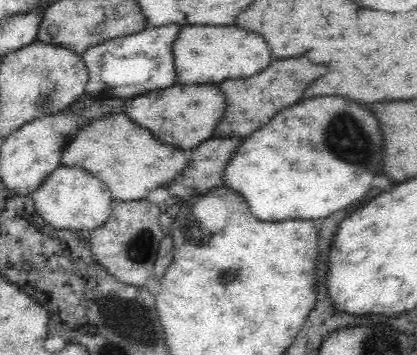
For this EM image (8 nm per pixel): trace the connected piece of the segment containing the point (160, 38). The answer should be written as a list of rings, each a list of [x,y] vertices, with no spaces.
[[[172,23],[158,29],[144,29],[138,35],[126,35],[122,39],[112,39],[102,45],[90,47],[81,55],[88,67],[89,78],[86,82],[85,94],[98,99],[98,95],[106,97],[133,98],[150,91],[164,89],[176,83],[174,61],[172,61],[172,45],[180,31],[180,25]]]

